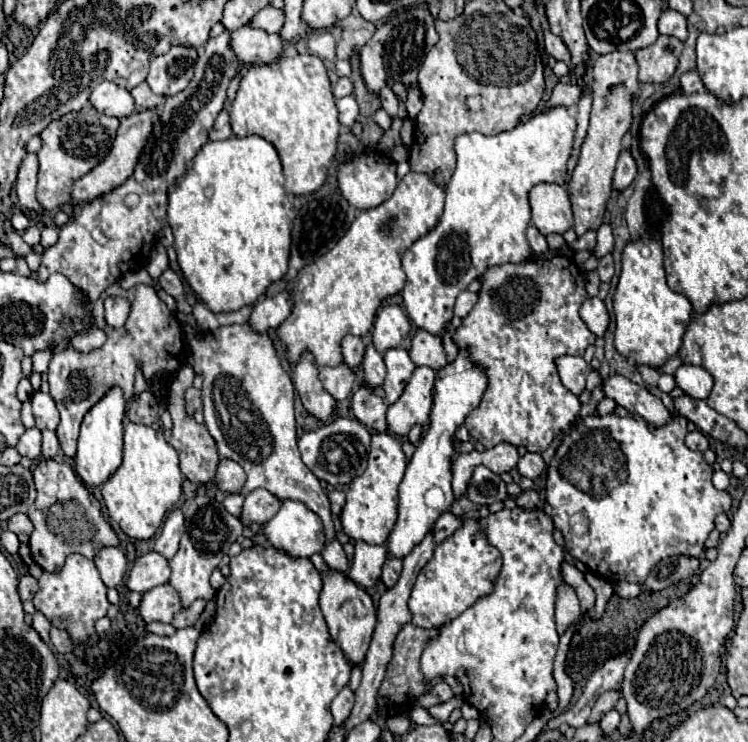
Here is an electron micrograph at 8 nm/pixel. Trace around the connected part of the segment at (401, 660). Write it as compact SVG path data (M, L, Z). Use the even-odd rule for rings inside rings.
M406 623L400 629L400 633L394 639L394 653L392 653L392 659L386 667L386 677L378 689L378 699L376 699L378 701L378 707L376 707L378 715L390 717L390 715L396 715L404 709L410 709L412 703L428 691L430 685L426 683L426 677L420 669L420 657L422 657L424 647L428 645L428 641L436 639L438 635L440 635L440 629L422 629L412 623Z

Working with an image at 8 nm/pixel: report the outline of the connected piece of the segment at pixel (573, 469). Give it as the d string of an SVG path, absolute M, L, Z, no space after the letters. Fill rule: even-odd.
M624 409L618 411L618 417L584 417L562 439L548 465L546 501L552 505L554 527L564 535L566 551L610 583L630 581L642 585L660 559L672 555L700 557L704 553L704 541L714 529L716 515L730 511L732 499L728 491L718 491L712 485L712 467L704 461L700 451L690 451L684 445L688 433L686 423L686 417L676 415L668 425L650 431L642 417L630 415ZM578 511L586 511L590 521L590 545L586 549L572 543L570 517Z

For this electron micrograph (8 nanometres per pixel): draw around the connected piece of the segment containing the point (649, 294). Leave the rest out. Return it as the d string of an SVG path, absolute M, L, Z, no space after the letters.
M656 241L628 243L622 251L622 271L614 291L616 313L616 349L622 357L632 359L636 365L662 367L674 357L682 345L686 325L692 317L690 301L672 291L664 275L664 253Z

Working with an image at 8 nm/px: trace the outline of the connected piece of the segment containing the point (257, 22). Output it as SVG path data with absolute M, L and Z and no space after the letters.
M268 5L266 9L262 9L260 13L254 15L250 25L258 27L258 29L266 29L268 33L278 33L284 25L284 9Z

